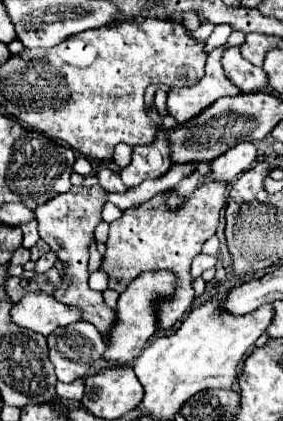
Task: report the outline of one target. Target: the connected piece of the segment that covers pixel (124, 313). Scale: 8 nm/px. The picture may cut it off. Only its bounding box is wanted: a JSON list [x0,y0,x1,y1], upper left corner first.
[103,270,175,366]

